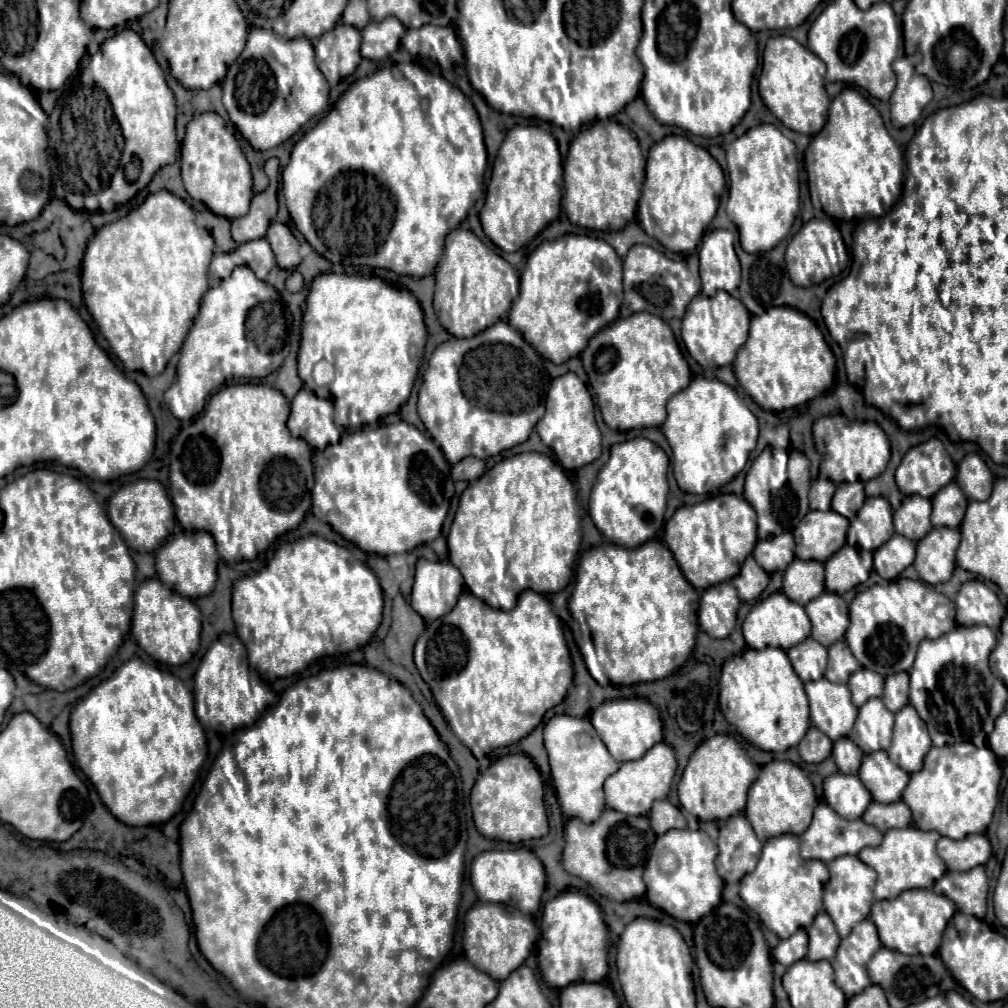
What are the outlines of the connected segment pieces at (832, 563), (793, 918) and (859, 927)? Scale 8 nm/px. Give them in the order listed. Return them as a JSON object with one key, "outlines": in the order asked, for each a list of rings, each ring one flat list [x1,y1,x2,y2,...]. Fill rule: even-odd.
{"outlines":[[[846,544,830,560,824,562,824,568,826,568,826,590,836,592,836,594,844,594,844,592,848,592,868,580,873,568,873,554]],[[776,836,764,844,754,872,742,878,740,898,760,916,768,930,780,938,790,938,798,928,808,928,822,910,822,888,828,878,830,874,824,862,800,858,796,836]],[[868,918,856,924,850,936,842,938,832,966,836,972,836,984,848,998,870,986,866,964,878,948,880,940,876,926]]]}

